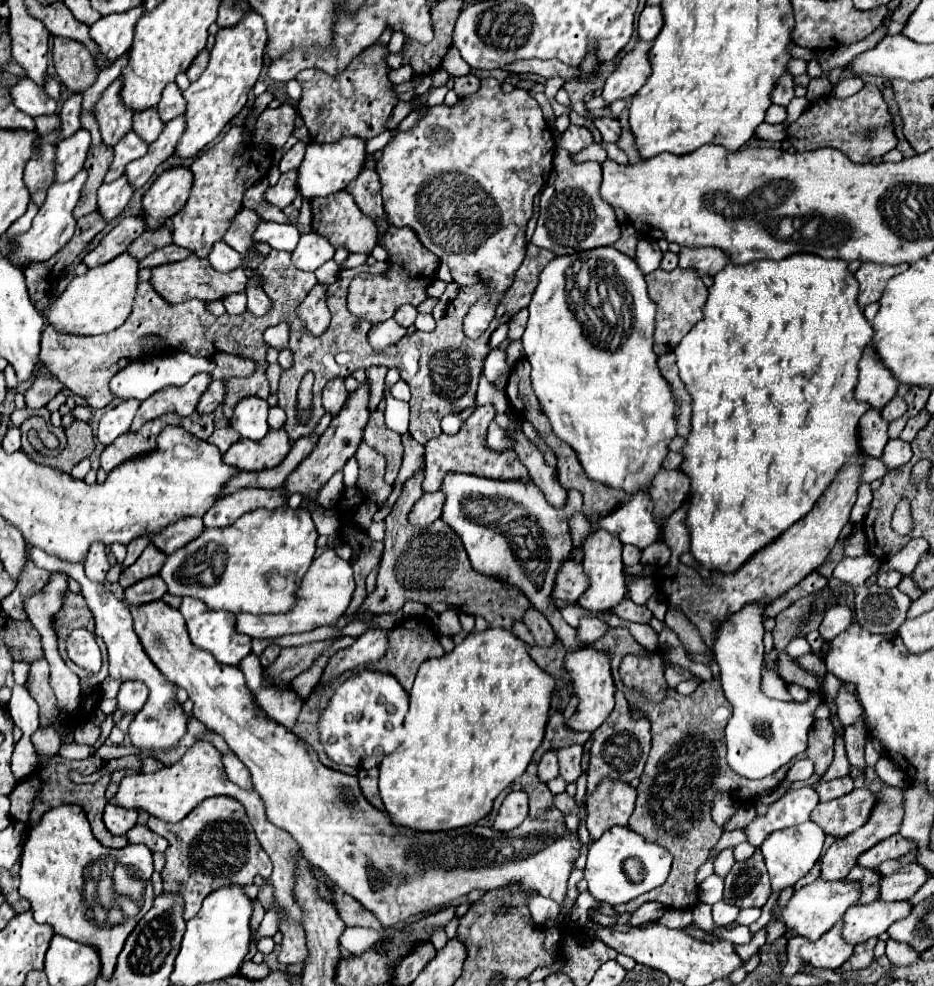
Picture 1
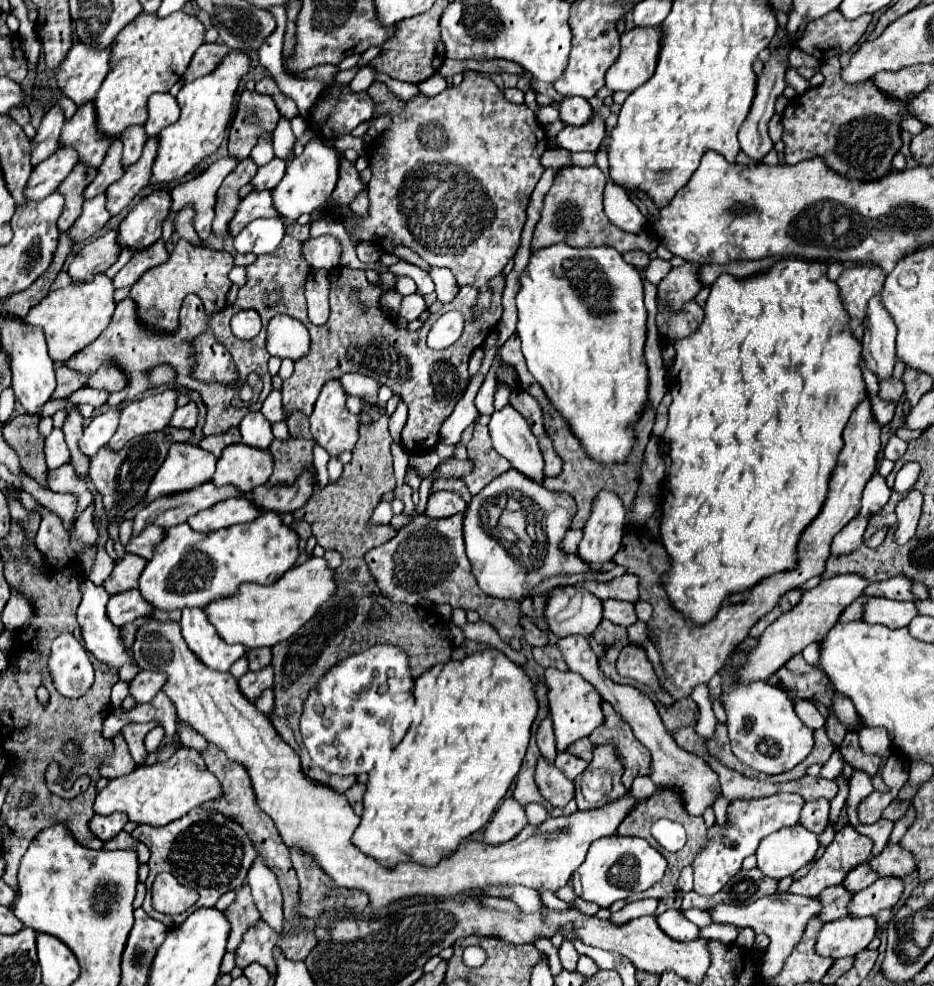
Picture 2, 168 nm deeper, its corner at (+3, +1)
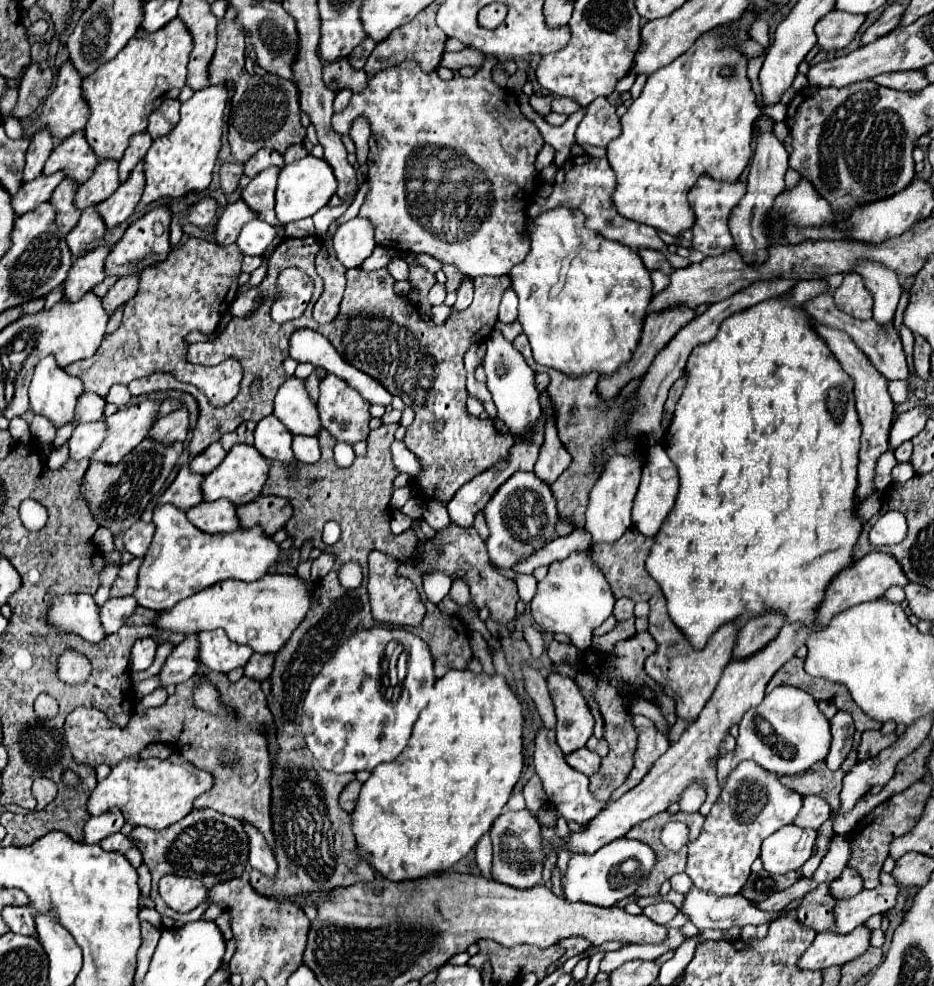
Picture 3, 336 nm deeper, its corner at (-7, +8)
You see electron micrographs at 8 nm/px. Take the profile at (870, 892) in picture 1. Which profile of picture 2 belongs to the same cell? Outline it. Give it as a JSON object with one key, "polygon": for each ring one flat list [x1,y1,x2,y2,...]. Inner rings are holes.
{"polygon":[[836,885,836,887,824,889,818,897,822,901,822,913,818,917,822,921,832,921,832,919,844,917,848,913,848,905,850,905,854,893,850,893,844,885]]}

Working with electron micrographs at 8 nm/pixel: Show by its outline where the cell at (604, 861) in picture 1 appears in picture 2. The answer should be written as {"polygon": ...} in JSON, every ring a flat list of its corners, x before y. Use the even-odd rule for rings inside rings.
{"polygon":[[610,835,610,837,602,837,598,841,592,843,586,861,574,871,572,875,572,883,574,883,574,891,578,893,578,897,586,899,586,901,594,901,600,907,610,907,614,901,618,899,628,899,632,893,640,893,646,891,648,887,652,887,654,883,658,883,664,873,666,873,666,859,662,857,662,853,658,849,654,849,646,839,642,837,622,837,622,835],[626,857,634,857,634,879,630,879,632,883,626,883,622,879,612,881,610,879,610,869,624,861]]}

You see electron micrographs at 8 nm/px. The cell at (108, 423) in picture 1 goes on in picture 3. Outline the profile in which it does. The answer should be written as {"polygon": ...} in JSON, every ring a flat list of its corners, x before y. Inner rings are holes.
{"polygon":[[104,420,76,424,76,428,72,432,72,438,68,440,70,458,72,460,90,458,92,450,96,450,96,446,100,446,100,442,104,440,104,434,106,434]]}

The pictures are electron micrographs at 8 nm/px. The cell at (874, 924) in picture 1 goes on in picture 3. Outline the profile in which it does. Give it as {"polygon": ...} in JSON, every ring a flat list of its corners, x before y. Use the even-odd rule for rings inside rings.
{"polygon":[[858,926,852,934,840,936,832,934,832,930,824,934,816,934,810,948,802,954,798,968,802,970,826,970,828,966,842,966,870,946,870,930,866,926]]}

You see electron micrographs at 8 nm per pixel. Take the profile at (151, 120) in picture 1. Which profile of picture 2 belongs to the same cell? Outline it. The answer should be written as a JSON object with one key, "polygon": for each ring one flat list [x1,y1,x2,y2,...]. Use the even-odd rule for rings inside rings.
{"polygon":[[130,125,130,129,126,129,122,135,120,135,122,143,124,143,124,153,122,153,122,159,124,159,124,165,132,165,138,161,138,157,142,155,142,149,144,149,144,143,146,143,146,131,142,125]]}

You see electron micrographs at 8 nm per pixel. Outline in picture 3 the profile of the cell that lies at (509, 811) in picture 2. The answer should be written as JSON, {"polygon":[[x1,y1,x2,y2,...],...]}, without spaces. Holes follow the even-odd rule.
{"polygon":[[528,810,520,812,504,812,490,830,494,842,494,858,492,858,492,880,502,882,506,886,528,890,542,882,542,868,544,868,544,840,540,834,538,822,532,818]]}

